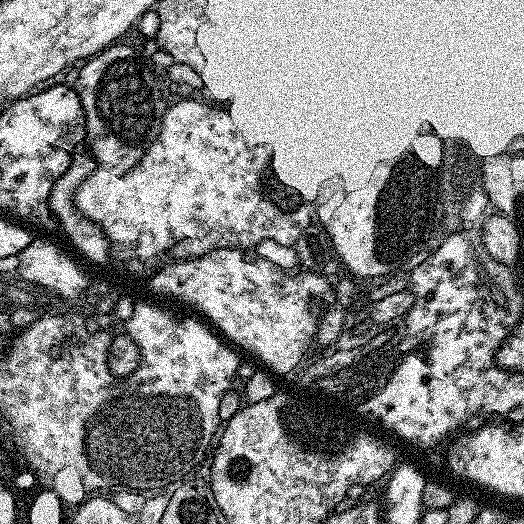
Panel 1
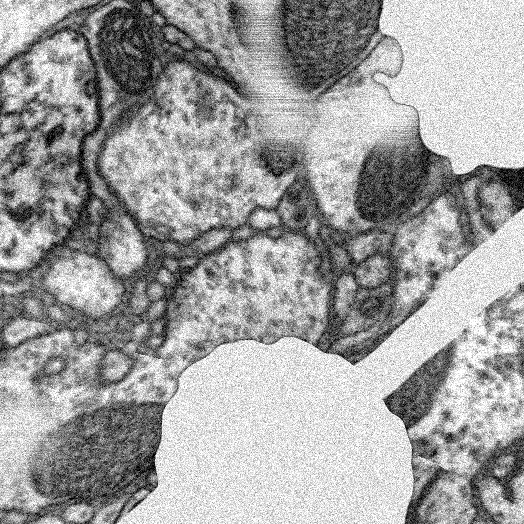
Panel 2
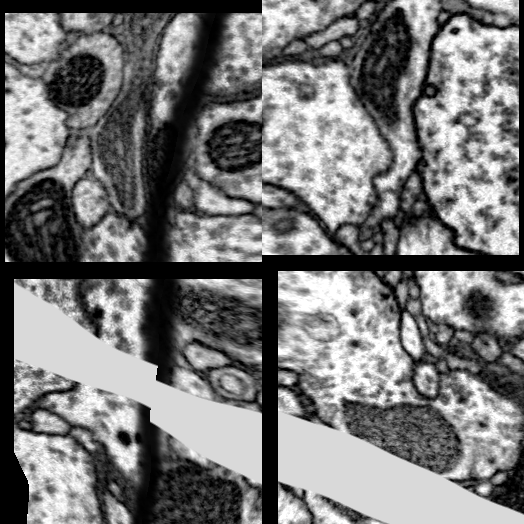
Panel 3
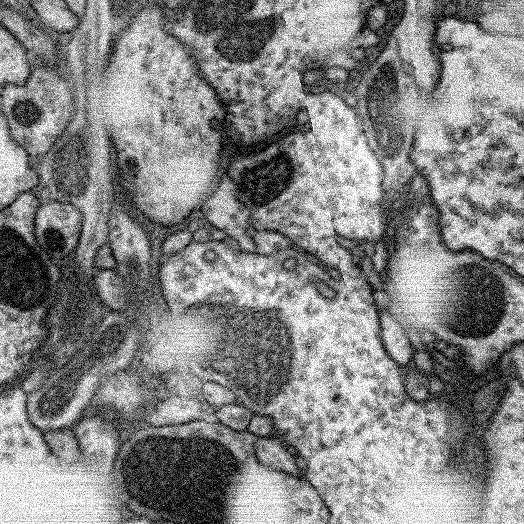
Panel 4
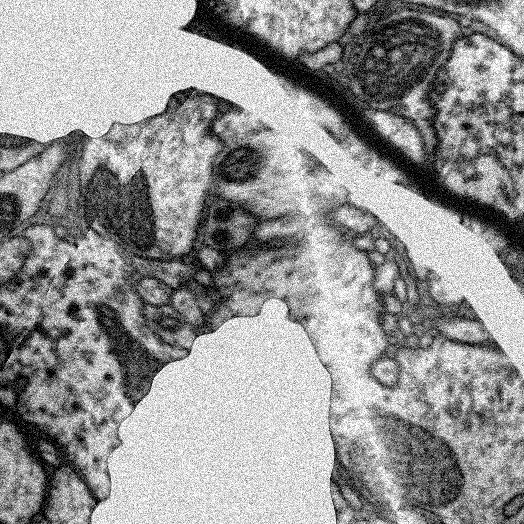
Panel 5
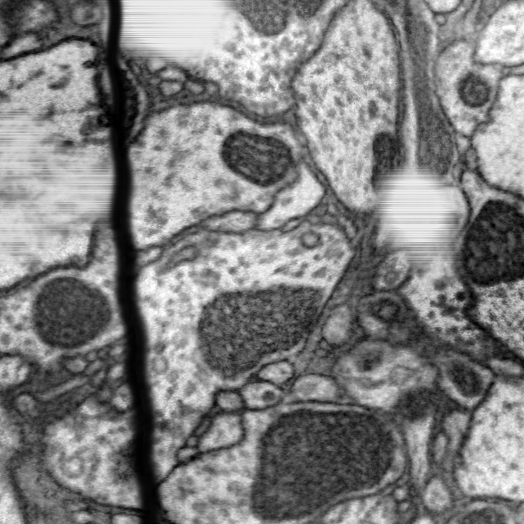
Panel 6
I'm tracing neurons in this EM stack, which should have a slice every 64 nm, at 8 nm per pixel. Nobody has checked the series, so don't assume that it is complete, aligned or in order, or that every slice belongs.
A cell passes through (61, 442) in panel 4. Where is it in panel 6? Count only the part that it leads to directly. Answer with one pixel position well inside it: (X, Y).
(455, 423)

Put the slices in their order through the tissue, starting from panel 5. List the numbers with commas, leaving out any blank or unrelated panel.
5, 2, 1, 3, 6, 4

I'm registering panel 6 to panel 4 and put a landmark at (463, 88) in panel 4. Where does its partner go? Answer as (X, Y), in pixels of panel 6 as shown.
(67, 104)

